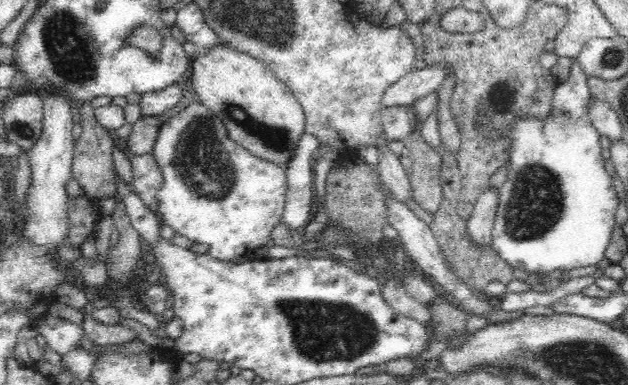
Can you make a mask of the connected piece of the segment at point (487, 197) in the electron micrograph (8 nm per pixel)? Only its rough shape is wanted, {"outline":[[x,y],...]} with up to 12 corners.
{"outline":[[498,188],[478,196],[466,230],[474,244],[491,245]]}

